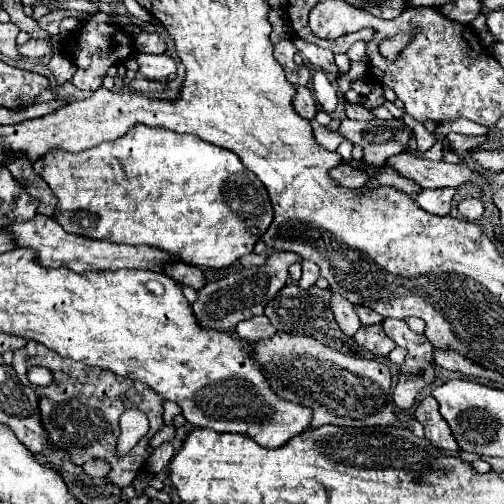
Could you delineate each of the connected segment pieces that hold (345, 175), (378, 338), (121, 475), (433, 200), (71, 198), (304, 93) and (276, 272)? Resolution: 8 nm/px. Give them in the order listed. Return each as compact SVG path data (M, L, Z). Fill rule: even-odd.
M338 164L336 168L330 170L330 178L350 190L358 190L360 186L364 186L368 182L368 174L360 168L352 168L348 164Z
M374 324L374 326L360 326L360 330L354 334L354 340L366 348L372 354L378 356L388 356L390 350L394 350L394 342L384 334L382 324Z
M28 342L24 348L14 352L14 370L22 376L28 368L28 364L46 364L54 380L46 388L36 388L40 394L40 420L42 426L46 428L50 444L58 446L64 452L70 452L70 458L74 464L84 464L88 460L100 458L110 464L110 482L116 484L118 488L126 488L132 484L134 476L144 468L148 456L150 456L150 438L164 426L162 422L162 398L146 384L132 382L130 378L116 376L110 370L102 368L86 368L86 364L78 364L76 360L66 360L64 356L58 356L56 352L50 352L46 346L38 342ZM126 408L138 408L142 410L148 420L150 420L150 432L134 446L134 452L128 452L122 460L114 456L116 452L116 442L120 434L120 414Z
M442 188L442 190L420 190L420 194L412 196L414 202L436 216L446 216L450 214L450 206L452 206L452 198L454 198L454 188Z
M136 124L130 132L126 132L126 136L112 140L112 142L106 142L106 144L98 144L98 146L82 150L78 154L62 152L62 150L50 150L46 156L42 156L42 160L36 160L32 164L32 168L38 176L42 176L42 180L50 186L52 194L58 198L54 220L66 232L78 234L78 236L88 236L94 240L106 240L106 242L114 242L114 244L132 244L132 246L144 244L144 246L152 246L152 248L162 248L164 252L170 252L170 256L178 256L180 262L186 262L192 266L226 268L226 266L234 264L240 256L250 254L254 250L254 244L262 238L262 234L268 230L268 226L272 222L272 204L270 204L270 198L268 198L264 184L254 176L254 172L250 172L248 168L242 166L240 158L234 152L224 150L224 148L214 146L214 144L206 144L198 136L178 134L178 132L170 132L166 128L150 128L146 124Z
M294 86L296 88L296 94L294 94L294 100L292 100L292 104L294 104L294 110L302 116L302 118L306 118L306 120L312 120L314 118L314 114L316 114L316 102L314 102L314 98L312 98L312 92L306 88L306 86Z
M272 252L264 266L252 266L244 268L240 272L228 274L216 282L206 284L198 292L198 300L192 304L192 310L198 318L198 322L206 328L216 330L234 330L234 326L240 320L252 318L256 314L262 314L266 304L276 296L276 292L284 286L284 268L290 264L302 262L300 256L294 256L294 252Z

